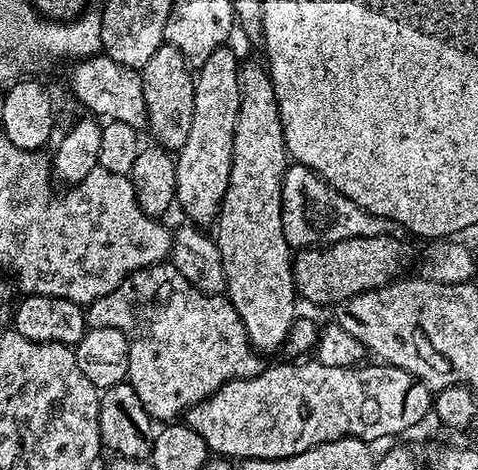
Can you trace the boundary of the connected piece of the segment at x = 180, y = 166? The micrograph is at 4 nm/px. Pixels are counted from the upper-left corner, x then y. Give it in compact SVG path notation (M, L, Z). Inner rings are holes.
M230 45L217 48L195 74L193 96L193 124L189 136L177 152L177 188L175 201L178 209L188 214L190 221L200 228L207 228L218 219L219 206L229 188L229 172L233 168L233 132L237 128L237 114L241 108L239 67L241 58L231 51Z

